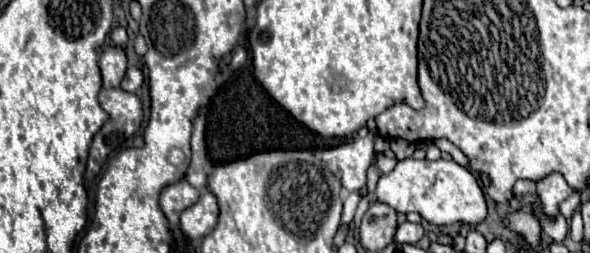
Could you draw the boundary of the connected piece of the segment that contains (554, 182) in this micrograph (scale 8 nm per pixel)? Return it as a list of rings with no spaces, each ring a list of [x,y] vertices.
[[[552,174],[552,176],[546,176],[544,180],[538,182],[538,188],[536,188],[540,200],[542,200],[542,212],[550,214],[550,216],[556,216],[558,214],[558,204],[562,200],[566,200],[574,190],[566,184],[566,180],[560,176],[560,174]]]

